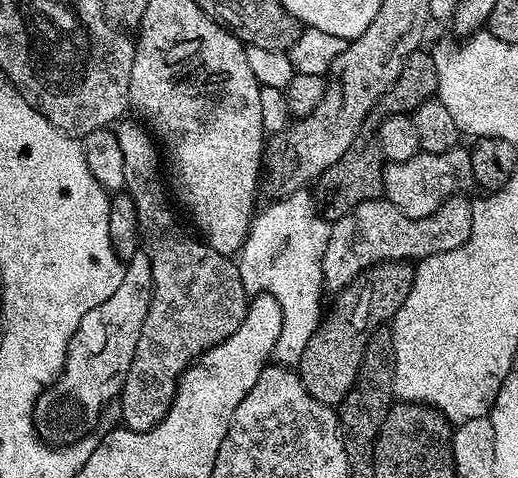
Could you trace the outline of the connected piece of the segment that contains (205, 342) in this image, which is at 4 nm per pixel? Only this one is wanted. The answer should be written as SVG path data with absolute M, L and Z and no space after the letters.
M120 121L115 124L114 130L118 137L118 149L122 149L122 165L124 166L124 191L128 193L134 201L134 207L137 210L137 225L139 234L142 236L143 246L146 248L148 260L152 262L152 296L150 297L150 309L146 309L146 321L142 321L142 333L138 337L138 349L134 349L134 361L130 361L130 373L126 373L126 381L122 385L118 396L118 404L120 403L120 420L123 426L129 431L149 431L154 429L154 425L158 425L166 417L166 413L172 404L172 398L176 396L176 389L180 381L180 376L184 374L190 364L196 362L196 358L203 351L208 351L214 345L218 345L222 341L226 341L226 337L230 337L234 333L234 329L238 329L238 325L242 325L242 321L248 312L248 304L250 296L248 290L242 285L242 277L240 269L235 258L223 255L215 251L210 244L204 242L203 238L197 237L195 234L187 235L184 231L176 228L176 215L167 207L168 199L170 203L170 195L166 190L166 179L162 174L162 155L158 150L158 144L151 134L139 122L124 123Z

